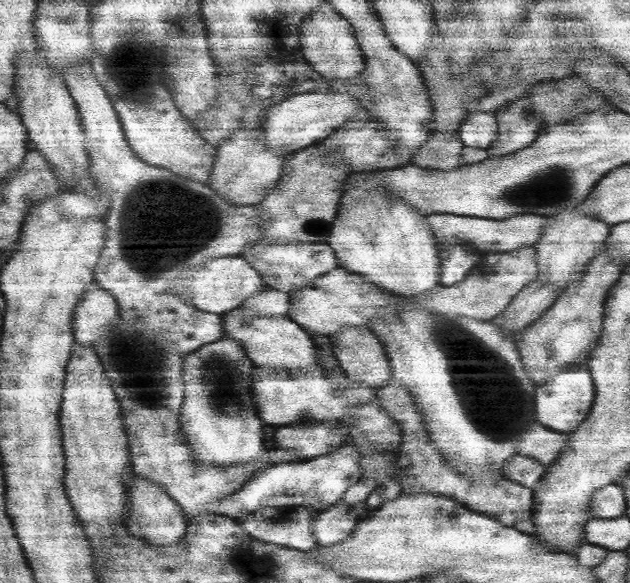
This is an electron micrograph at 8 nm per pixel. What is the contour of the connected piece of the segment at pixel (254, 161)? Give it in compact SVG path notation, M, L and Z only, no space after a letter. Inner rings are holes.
M241 132L241 134L233 136L229 142L221 144L219 150L216 150L214 165L207 185L225 202L235 207L252 209L279 182L284 157L285 155L279 156L274 151L259 147L256 142L251 142L245 137L245 132Z

